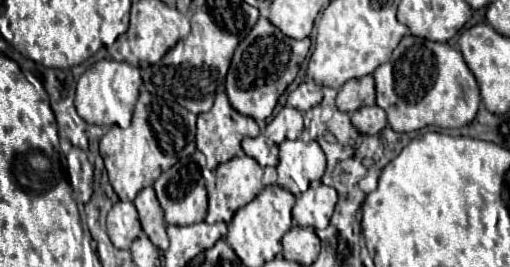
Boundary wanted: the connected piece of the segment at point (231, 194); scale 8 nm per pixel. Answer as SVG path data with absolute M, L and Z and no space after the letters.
M235 156L219 164L215 190L208 193L207 224L229 224L233 214L247 206L263 190L263 170L249 156Z

